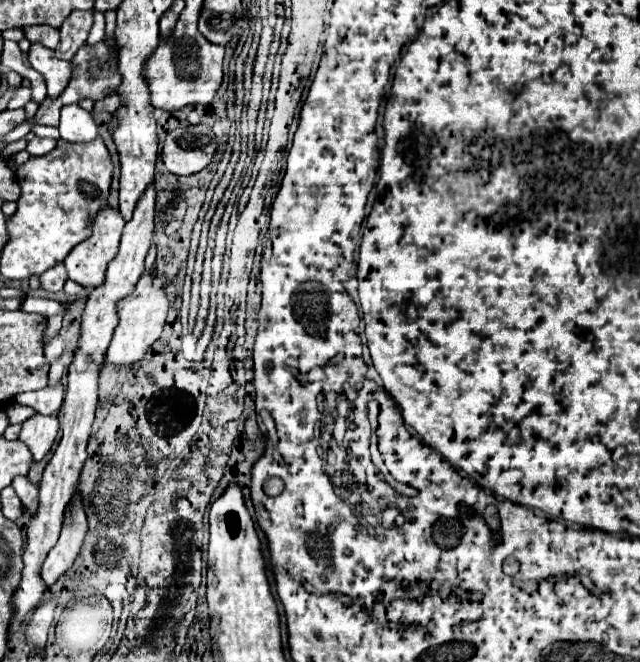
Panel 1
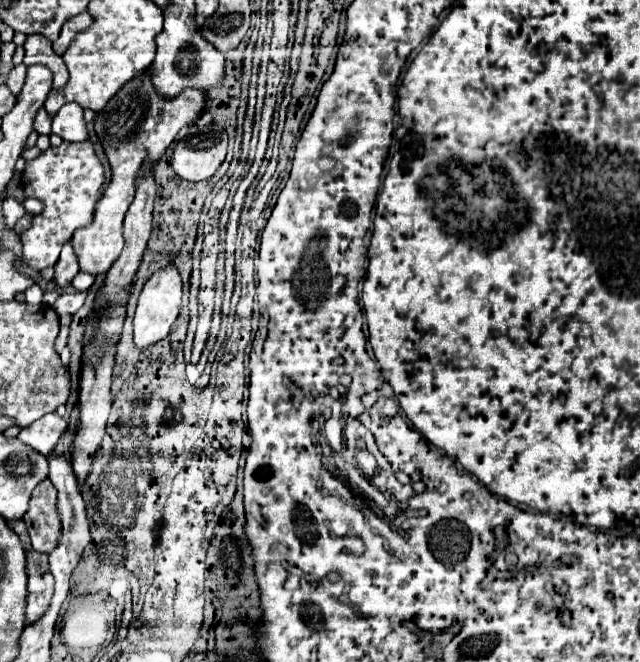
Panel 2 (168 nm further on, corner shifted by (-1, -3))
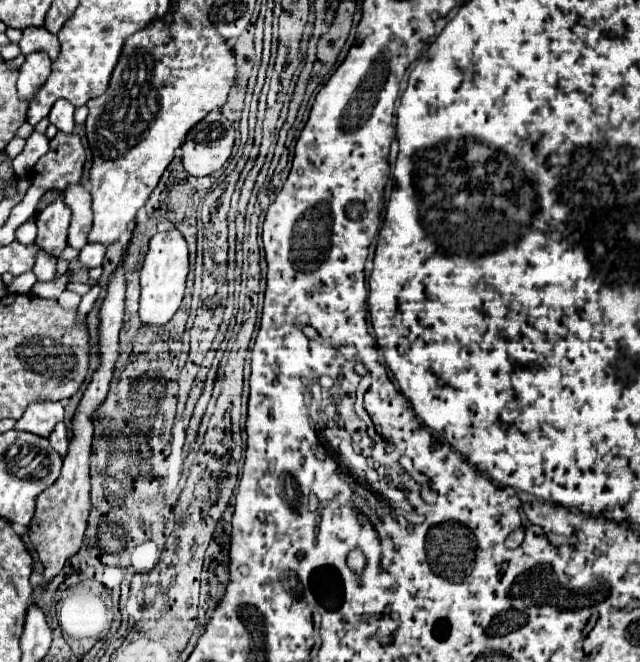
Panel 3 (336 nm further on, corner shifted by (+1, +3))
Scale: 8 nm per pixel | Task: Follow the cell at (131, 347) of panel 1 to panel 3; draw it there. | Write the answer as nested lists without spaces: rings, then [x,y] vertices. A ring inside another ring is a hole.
[[[178,230],[160,232],[160,234],[152,236],[150,250],[148,250],[148,254],[144,258],[144,266],[140,270],[140,286],[142,286],[140,320],[142,320],[142,324],[166,324],[174,316],[174,312],[180,308],[182,298],[184,298],[188,270],[190,270],[188,244]]]

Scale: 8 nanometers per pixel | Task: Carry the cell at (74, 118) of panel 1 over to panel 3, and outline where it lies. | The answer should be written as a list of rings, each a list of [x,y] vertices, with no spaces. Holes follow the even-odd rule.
[[[58,100],[52,106],[48,118],[52,124],[58,126],[60,132],[66,132],[66,134],[74,132],[74,106],[68,100]]]

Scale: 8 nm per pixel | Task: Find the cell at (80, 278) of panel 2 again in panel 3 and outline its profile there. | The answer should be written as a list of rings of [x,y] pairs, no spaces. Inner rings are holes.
[[[86,244],[86,246],[80,250],[80,260],[82,260],[88,268],[96,268],[96,266],[102,264],[104,254],[106,254],[106,246]]]

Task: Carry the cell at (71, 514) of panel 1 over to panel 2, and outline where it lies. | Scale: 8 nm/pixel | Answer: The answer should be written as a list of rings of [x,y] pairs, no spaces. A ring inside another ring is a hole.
[[[50,572],[42,574],[46,588],[38,594],[28,594],[28,606],[26,606],[26,616],[30,622],[36,622],[50,606],[50,598],[54,592],[54,576]]]

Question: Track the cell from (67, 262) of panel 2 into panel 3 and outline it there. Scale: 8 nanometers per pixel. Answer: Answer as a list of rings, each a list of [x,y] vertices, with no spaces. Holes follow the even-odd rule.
[[[72,184],[64,192],[64,204],[72,210],[72,222],[68,232],[68,246],[82,248],[86,246],[88,230],[92,228],[92,196],[84,184]]]

